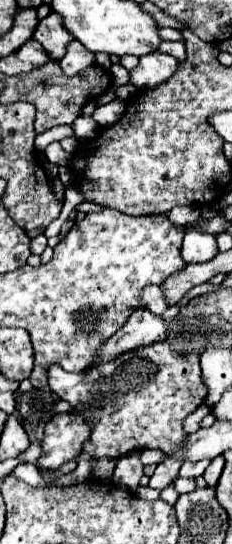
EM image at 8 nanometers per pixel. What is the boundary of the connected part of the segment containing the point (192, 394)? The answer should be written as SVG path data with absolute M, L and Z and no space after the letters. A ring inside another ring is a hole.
M154 342L130 352L106 360L98 366L88 368L86 372L66 372L60 366L50 366L48 386L66 400L76 414L84 416L90 426L90 438L82 450L92 458L120 458L132 450L160 448L166 454L172 454L182 440L188 438L182 424L188 414L192 414L206 398L208 390L200 376L200 354L198 352L176 352L172 342Z

